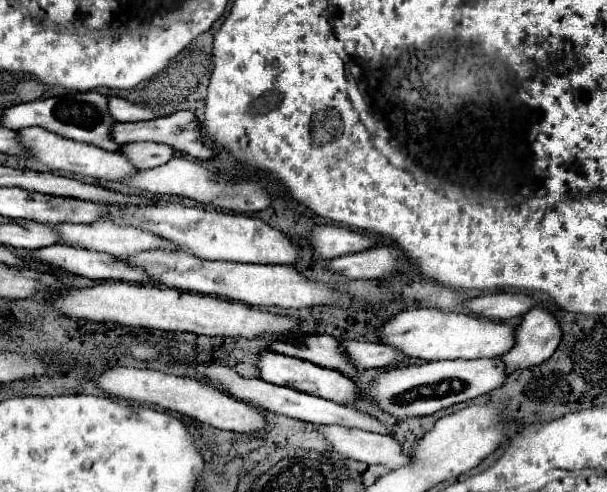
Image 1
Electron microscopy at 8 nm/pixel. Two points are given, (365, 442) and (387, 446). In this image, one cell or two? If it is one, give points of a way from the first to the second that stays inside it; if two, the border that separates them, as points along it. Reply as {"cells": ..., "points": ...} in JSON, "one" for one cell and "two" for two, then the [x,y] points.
{"cells":"one","points":[[375,448]]}

